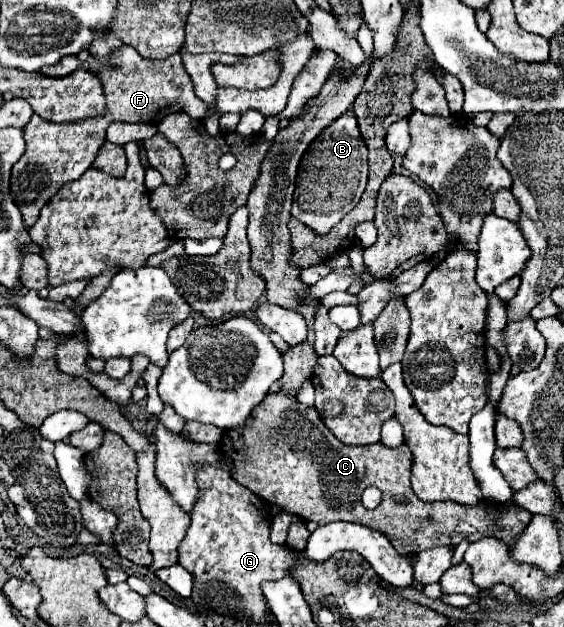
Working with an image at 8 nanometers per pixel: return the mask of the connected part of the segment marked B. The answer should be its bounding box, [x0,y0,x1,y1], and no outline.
[291,109,367,235]

